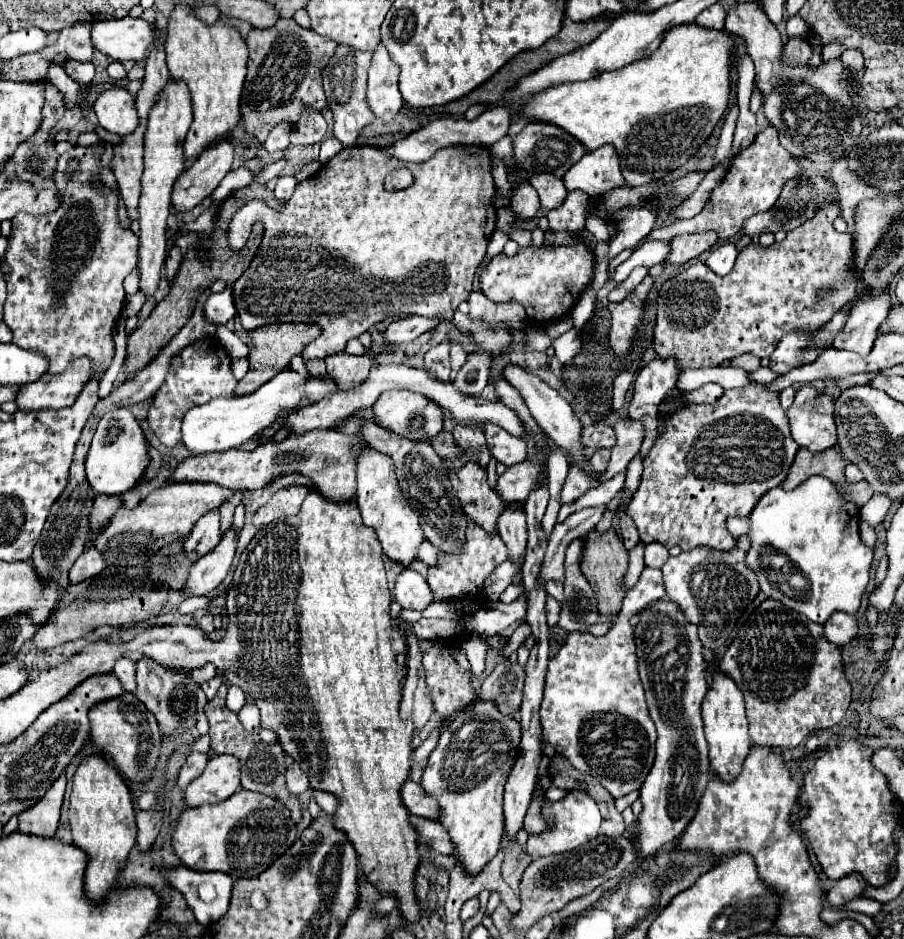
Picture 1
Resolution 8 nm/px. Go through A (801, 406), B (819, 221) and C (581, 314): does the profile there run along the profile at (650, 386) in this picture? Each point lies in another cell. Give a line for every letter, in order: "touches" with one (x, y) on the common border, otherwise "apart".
A: apart
B: touches (669, 358)
C: apart

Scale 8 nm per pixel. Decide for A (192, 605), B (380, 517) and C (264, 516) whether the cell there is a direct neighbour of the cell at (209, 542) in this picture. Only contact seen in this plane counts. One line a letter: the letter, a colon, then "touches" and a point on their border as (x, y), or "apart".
A: apart
B: apart
C: apart

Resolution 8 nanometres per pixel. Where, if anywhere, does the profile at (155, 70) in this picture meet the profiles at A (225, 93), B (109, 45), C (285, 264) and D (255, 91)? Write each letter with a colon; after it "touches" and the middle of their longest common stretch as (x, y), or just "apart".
A: touches (165, 60)
B: touches (150, 49)
C: apart
D: apart

